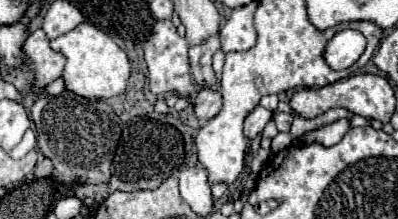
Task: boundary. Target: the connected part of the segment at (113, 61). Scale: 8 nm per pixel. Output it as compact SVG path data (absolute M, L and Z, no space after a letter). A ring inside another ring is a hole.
M80 23L72 31L56 37L50 41L50 47L54 51L60 51L66 57L66 67L64 67L64 79L66 79L66 89L82 95L86 99L110 99L116 95L122 95L128 87L130 79L130 59L128 55L112 41L112 37L92 23Z

